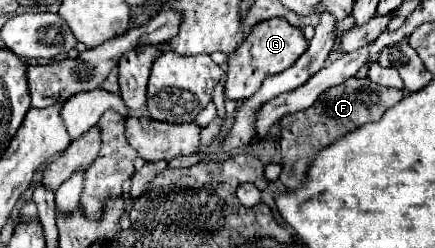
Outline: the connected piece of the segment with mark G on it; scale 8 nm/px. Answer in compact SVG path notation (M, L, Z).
M269 18L253 26L251 34L241 42L241 46L229 56L229 68L227 68L227 78L225 78L225 96L229 100L245 100L251 98L261 82L267 76L275 76L283 72L285 68L293 66L297 58L307 50L307 40L303 32L297 26L291 26L285 18Z

